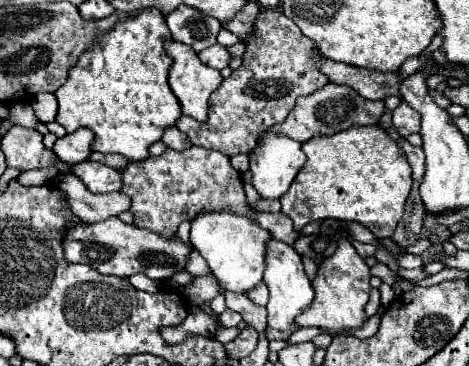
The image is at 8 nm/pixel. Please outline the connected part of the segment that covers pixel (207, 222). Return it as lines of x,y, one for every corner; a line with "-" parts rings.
199,211
191,219
191,245
207,261
213,275
229,289
245,293
261,283
265,271
265,241
271,235
259,227
255,219
231,211

